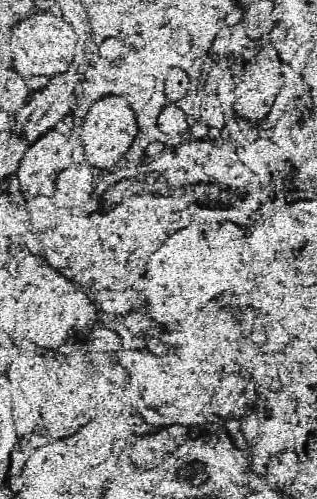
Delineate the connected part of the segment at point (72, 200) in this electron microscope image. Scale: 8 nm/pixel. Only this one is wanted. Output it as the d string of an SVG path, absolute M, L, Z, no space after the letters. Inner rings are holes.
M69 165L57 177L57 191L53 197L53 205L61 207L79 207L87 201L91 191L91 169L87 165Z

